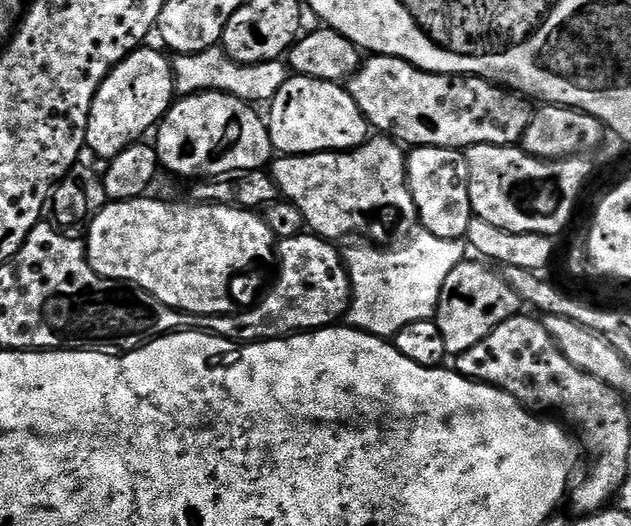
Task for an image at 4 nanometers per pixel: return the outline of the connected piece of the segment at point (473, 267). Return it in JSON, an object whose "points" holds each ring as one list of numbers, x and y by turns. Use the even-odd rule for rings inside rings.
{"points":[[465,258,458,266,454,266,454,270,450,270,446,277,446,286,442,286,434,319,438,330,442,330,448,356,454,358,470,350,470,346,474,346,482,338,486,338,486,334,490,334,494,326,517,315,521,308,519,294,508,285,507,280,495,267,476,258]]}

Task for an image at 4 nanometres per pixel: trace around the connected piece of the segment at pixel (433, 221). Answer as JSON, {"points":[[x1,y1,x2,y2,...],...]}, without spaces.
{"points":[[416,146,407,153,406,159,408,189,414,198,419,227,443,240,464,240,474,219,467,155,459,148]]}

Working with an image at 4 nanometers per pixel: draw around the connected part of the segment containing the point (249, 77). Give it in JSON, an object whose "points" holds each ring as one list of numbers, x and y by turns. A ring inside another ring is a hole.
{"points":[[221,45,194,55,178,54,172,60,172,74,179,95,192,95,198,92,224,92,251,104,269,103,288,80,290,72,281,60,266,63,240,64,234,62]]}

